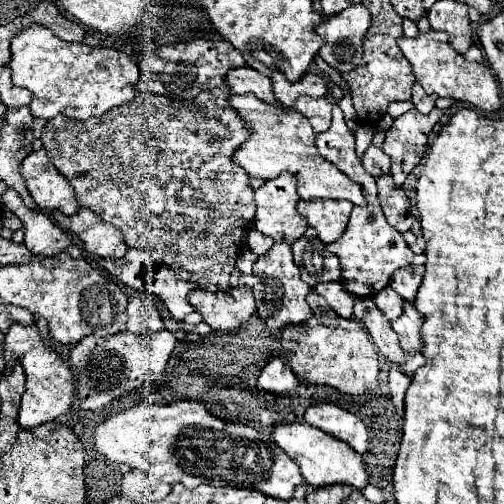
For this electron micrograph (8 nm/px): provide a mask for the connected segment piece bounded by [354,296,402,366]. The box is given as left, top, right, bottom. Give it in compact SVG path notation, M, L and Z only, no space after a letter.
M358 296L358 298L356 298L354 318L364 324L364 328L368 330L368 334L372 336L372 340L374 340L376 346L380 348L382 356L384 356L388 362L394 362L394 364L400 366L402 352L400 352L398 336L396 336L396 332L392 330L392 324L390 324L388 318L384 316L384 312L374 304L374 300L372 300L370 296Z

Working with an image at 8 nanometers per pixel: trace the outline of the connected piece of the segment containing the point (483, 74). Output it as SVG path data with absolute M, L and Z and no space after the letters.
M428 30L426 34L418 34L416 38L402 36L398 46L404 52L404 56L408 58L408 62L412 64L412 72L416 76L416 82L424 90L434 92L438 96L450 96L454 100L468 102L468 104L472 104L480 110L486 110L486 112L500 108L498 86L496 86L496 80L494 80L490 68L486 68L484 64L478 64L478 62L464 60L464 56L458 54L448 44L448 36L444 32Z

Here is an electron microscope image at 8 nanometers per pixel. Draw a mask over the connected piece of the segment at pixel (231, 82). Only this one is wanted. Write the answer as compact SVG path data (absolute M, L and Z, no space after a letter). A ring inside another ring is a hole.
M250 66L244 68L232 68L228 72L228 76L224 78L224 82L228 84L228 88L232 90L232 94L244 94L244 92L252 92L256 94L260 100L276 104L274 94L272 94L272 82L268 76L260 74L258 70L252 70Z

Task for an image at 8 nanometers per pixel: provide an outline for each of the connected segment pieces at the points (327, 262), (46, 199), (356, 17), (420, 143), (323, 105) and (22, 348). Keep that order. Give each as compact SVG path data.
M298 238L292 244L294 262L300 266L302 280L312 288L322 282L334 282L342 278L340 260L336 254L326 250L326 244L318 238Z
M44 148L30 152L20 172L26 180L26 186L38 204L38 208L48 210L60 210L62 214L76 214L80 210L80 202L68 184L68 180L54 168L54 164L48 160Z
M350 4L340 14L326 18L318 28L324 40L320 56L338 72L350 72L360 64L362 38L370 28L370 12L364 4Z
M437 107L428 116L410 110L396 118L394 124L388 128L382 150L392 160L390 174L396 186L404 184L406 176L424 157L428 134L432 132L434 124L440 121L442 115L443 111Z
M300 96L294 104L296 110L300 110L308 122L312 124L314 132L326 132L332 122L332 102L328 98L312 98L312 96Z
M22 324L10 326L10 330L6 332L4 358L6 358L4 374L10 372L10 368L18 360L26 374L26 390L24 390L20 412L18 412L20 428L36 428L68 412L68 408L74 402L74 376L70 368L66 366L66 362L54 350L44 346L36 324L34 326L22 326Z

